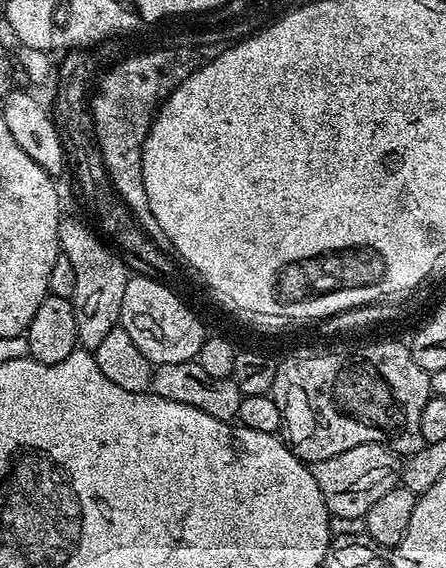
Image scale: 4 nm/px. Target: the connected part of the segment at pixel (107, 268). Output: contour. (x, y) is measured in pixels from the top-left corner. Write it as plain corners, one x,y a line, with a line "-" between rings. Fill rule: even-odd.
64,221
59,227
59,245
62,257
67,258
69,264
73,264
73,272
77,275
77,285
71,301
77,320
78,345
84,351
93,352
97,344
101,344
101,340
105,340
105,336
109,336
109,332
113,332
113,328
119,325
121,300
125,297
129,271
122,262
124,259
102,237
96,236
90,225
88,226
82,226
79,222

